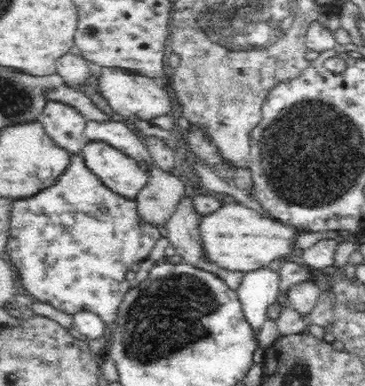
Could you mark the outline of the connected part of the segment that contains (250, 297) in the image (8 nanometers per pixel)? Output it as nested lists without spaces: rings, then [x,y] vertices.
[[[269,265],[244,272],[243,283],[237,288],[246,318],[259,334],[268,320],[268,307],[277,302],[280,293],[279,273]]]

